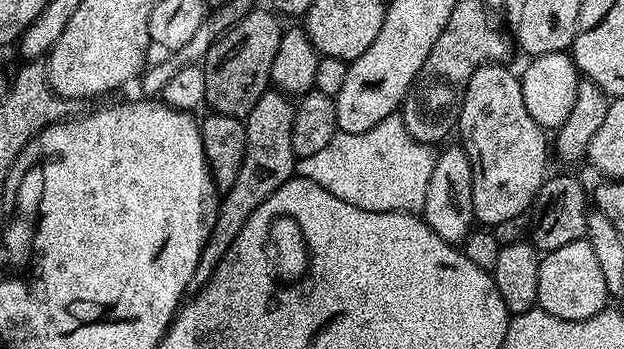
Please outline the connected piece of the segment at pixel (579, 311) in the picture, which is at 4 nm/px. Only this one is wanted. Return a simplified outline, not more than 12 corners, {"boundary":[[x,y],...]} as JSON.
{"boundary":[[585,238],[545,252],[537,306],[580,321],[607,310]]}

